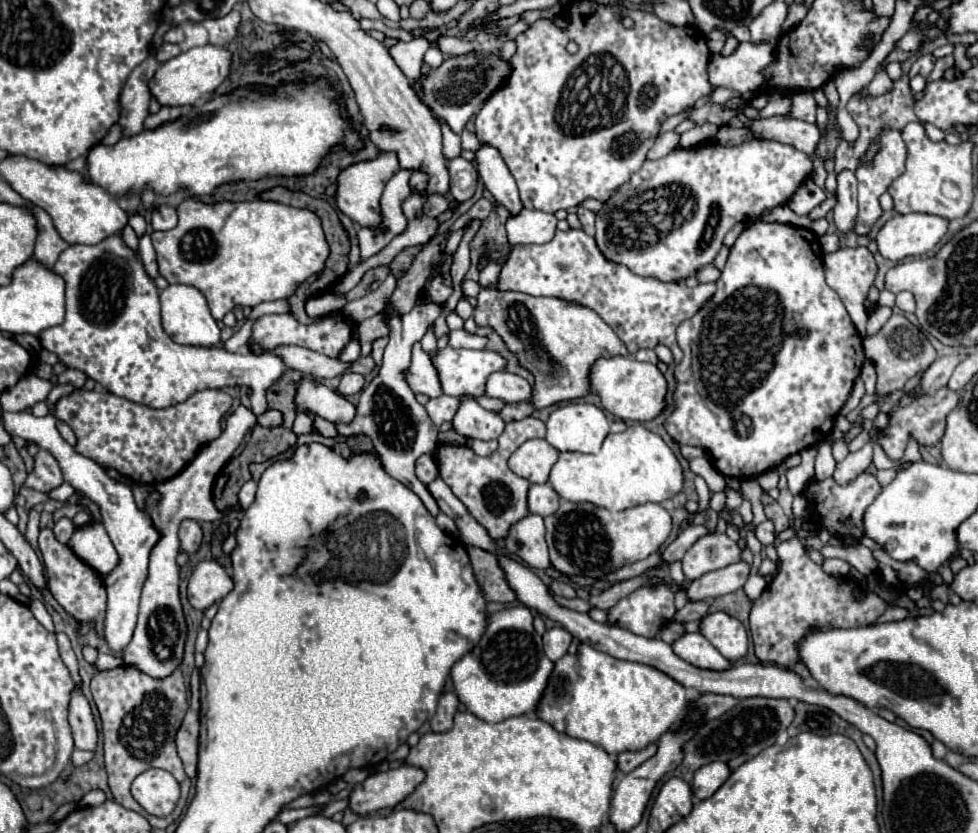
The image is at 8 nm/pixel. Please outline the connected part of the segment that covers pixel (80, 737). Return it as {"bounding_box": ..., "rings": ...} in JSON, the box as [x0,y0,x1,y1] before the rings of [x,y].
{"bounding_box":[68,688,98,750],"rings":[[[74,688],[70,694],[70,706],[68,706],[68,722],[72,728],[74,744],[80,750],[94,750],[98,742],[98,732],[96,732],[96,722],[90,710],[90,704],[82,690]]]}

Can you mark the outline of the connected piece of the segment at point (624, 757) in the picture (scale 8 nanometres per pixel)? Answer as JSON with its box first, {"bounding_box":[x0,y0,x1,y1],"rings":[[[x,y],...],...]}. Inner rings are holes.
{"bounding_box":[616,744,656,774],"rings":[[[650,744],[648,748],[638,750],[638,752],[622,752],[622,754],[618,754],[618,756],[616,756],[618,772],[620,772],[620,774],[632,772],[632,770],[638,768],[642,762],[646,762],[654,752],[656,752],[656,744]]]}

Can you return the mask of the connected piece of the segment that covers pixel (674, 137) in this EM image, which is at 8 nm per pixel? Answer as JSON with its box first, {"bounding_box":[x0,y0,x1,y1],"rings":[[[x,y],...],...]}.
{"bounding_box":[646,132,678,160],"rings":[[[664,132],[658,136],[656,144],[652,146],[652,150],[646,154],[648,160],[658,160],[662,156],[666,156],[674,146],[678,144],[678,134],[676,132]]]}

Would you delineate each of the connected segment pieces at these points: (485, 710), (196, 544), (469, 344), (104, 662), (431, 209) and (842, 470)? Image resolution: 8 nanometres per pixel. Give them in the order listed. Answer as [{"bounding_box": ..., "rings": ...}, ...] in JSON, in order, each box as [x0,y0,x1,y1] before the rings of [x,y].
[{"bounding_box":[452,606,554,722],"rings":[[[512,606],[488,616],[480,642],[452,666],[452,682],[458,700],[484,722],[502,722],[510,716],[534,712],[548,676],[554,668],[536,644],[532,612],[526,606]]]},{"bounding_box":[180,520,202,554],"rings":[[[184,520],[180,524],[180,552],[194,554],[202,544],[202,528],[196,520]]]},{"bounding_box":[448,330,486,348],"rings":[[[454,330],[450,332],[450,338],[448,338],[448,346],[454,346],[454,348],[474,348],[484,344],[486,344],[486,338],[470,336],[466,330]]]},{"bounding_box":[96,654,122,670],"rings":[[[100,654],[98,656],[98,662],[96,662],[96,668],[98,670],[110,670],[110,668],[118,668],[122,666],[122,658],[120,656],[114,656],[114,654]]]},{"bounding_box":[423,194,448,218],"rings":[[[437,194],[429,195],[424,205],[423,214],[436,218],[448,210],[448,204],[448,199],[445,196]]]},{"bounding_box":[834,442,872,484],"rings":[[[872,442],[864,444],[858,452],[850,452],[842,462],[838,462],[834,476],[840,478],[836,480],[838,484],[848,484],[852,482],[858,474],[862,474],[872,462]]]}]

